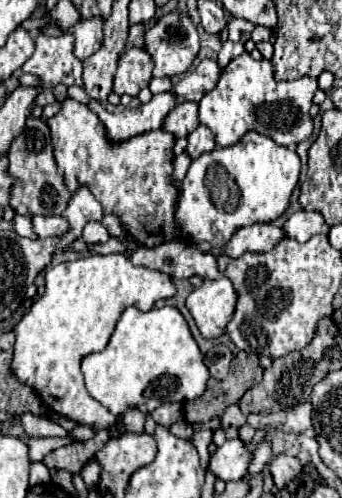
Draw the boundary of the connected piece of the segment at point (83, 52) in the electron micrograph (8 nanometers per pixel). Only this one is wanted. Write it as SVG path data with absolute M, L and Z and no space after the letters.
M99 17L79 19L79 23L73 27L73 37L75 37L75 55L81 61L85 61L103 43L103 19Z

